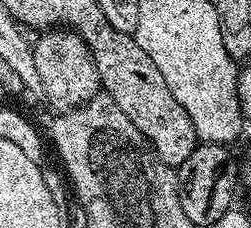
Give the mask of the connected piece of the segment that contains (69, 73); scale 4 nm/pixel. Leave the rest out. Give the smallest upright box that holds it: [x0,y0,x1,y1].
[32,29,102,113]

